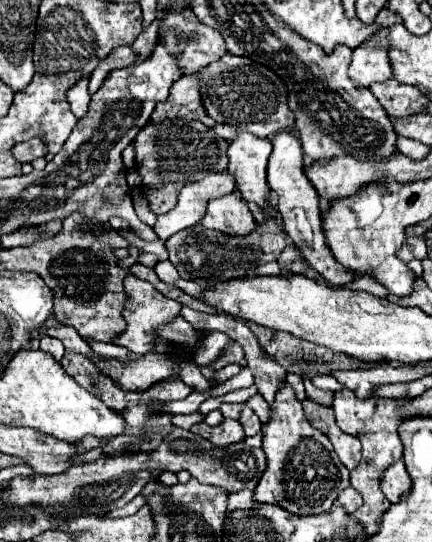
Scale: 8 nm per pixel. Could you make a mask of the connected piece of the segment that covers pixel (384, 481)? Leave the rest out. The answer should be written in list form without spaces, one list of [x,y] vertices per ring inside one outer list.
[[[404,460],[394,462],[392,466],[388,466],[380,478],[380,490],[384,492],[384,496],[394,504],[400,500],[400,496],[404,492],[408,492],[412,480],[404,468]]]

